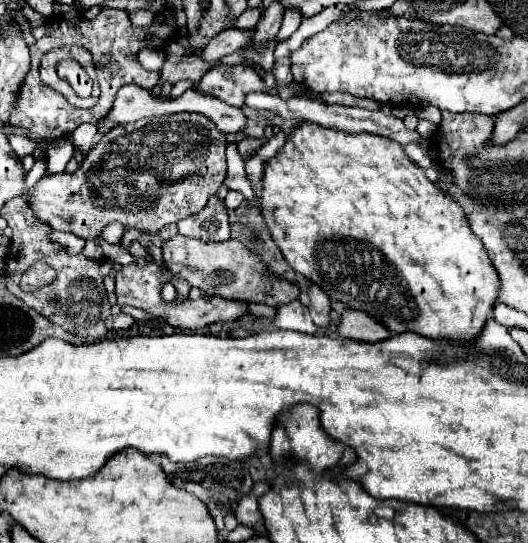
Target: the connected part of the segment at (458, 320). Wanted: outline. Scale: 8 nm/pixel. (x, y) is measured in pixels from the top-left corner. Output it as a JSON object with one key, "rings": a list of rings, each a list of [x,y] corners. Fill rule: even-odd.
{"rings":[[[310,122],[298,126],[294,132],[288,134],[286,144],[264,168],[264,188],[262,188],[260,208],[272,232],[274,242],[282,250],[286,262],[296,272],[304,274],[314,284],[320,284],[330,298],[344,302],[352,310],[368,312],[368,316],[378,320],[390,334],[414,332],[426,338],[450,340],[456,344],[464,344],[464,342],[470,344],[484,330],[486,320],[492,318],[492,304],[496,304],[498,300],[496,292],[500,288],[500,278],[496,276],[496,268],[492,268],[492,262],[484,252],[484,244],[480,244],[480,240],[476,240],[476,234],[468,228],[466,214],[460,208],[460,204],[452,200],[452,196],[444,194],[436,184],[432,184],[424,176],[424,170],[404,154],[404,148],[388,138],[374,136],[374,134],[348,134],[348,132],[318,126],[318,124],[310,124]]]}

